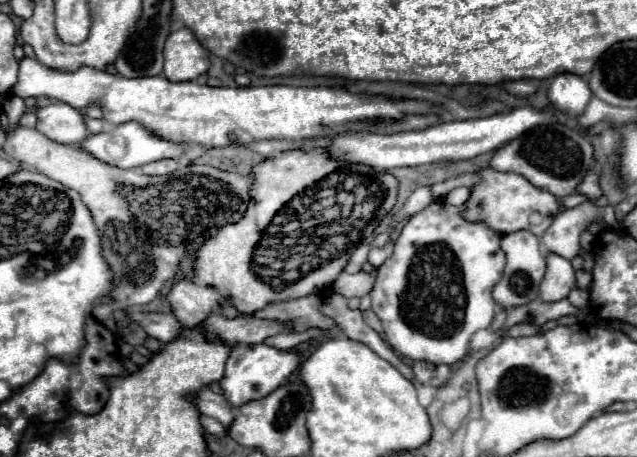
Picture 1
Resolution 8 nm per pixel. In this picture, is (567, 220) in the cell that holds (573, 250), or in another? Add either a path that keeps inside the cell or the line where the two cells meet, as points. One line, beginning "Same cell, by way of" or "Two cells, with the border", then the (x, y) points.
Same cell, by way of (559, 230)

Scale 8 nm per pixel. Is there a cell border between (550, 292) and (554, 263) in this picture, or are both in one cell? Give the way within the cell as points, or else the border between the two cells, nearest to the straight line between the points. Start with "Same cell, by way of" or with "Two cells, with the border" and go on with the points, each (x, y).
Same cell, by way of (554, 278)

